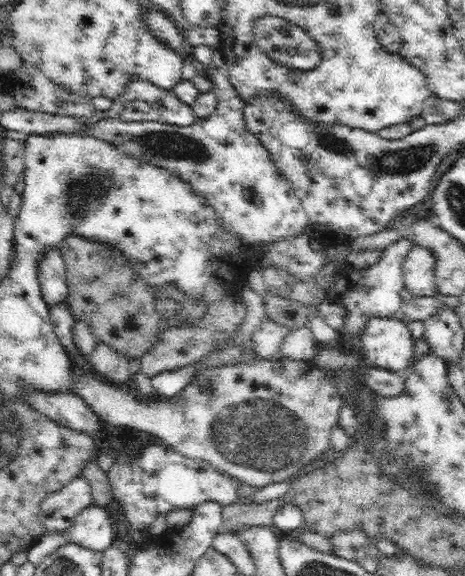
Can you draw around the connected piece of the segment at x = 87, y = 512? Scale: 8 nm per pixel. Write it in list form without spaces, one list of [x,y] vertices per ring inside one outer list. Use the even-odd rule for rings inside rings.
[[[91,505],[84,508],[67,530],[68,542],[83,545],[98,553],[111,546],[117,535],[113,534],[107,506]]]

